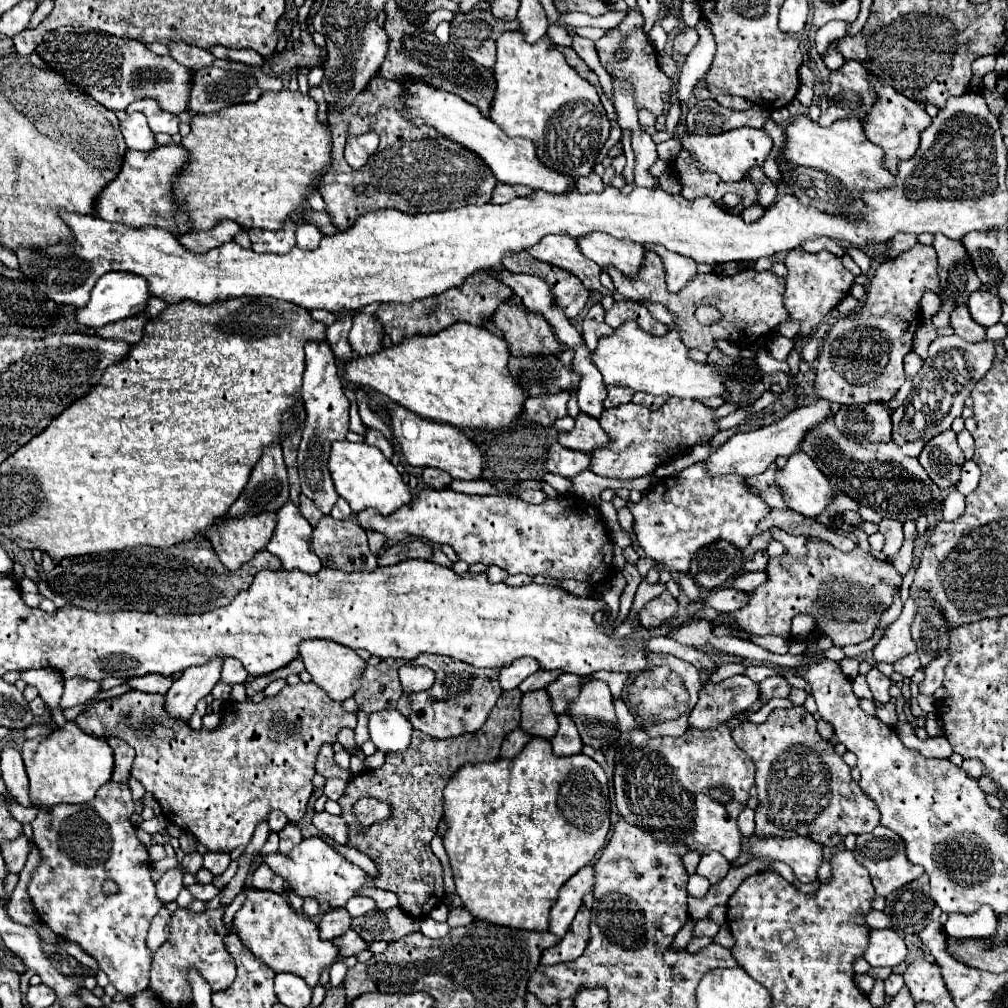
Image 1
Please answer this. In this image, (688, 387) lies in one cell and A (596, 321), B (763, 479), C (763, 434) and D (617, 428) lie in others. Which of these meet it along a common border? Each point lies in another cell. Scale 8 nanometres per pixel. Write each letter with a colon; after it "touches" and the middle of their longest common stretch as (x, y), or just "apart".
A: touches (601, 337)
B: apart
C: apart
D: touches (684, 398)

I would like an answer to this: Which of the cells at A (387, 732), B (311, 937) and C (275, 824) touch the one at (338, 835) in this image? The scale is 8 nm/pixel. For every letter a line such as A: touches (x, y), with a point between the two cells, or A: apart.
A: apart
B: apart
C: apart

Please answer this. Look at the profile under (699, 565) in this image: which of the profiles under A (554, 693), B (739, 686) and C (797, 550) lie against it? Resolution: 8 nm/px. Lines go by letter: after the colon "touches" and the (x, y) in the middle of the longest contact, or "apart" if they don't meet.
A: apart
B: apart
C: touches (772, 535)

